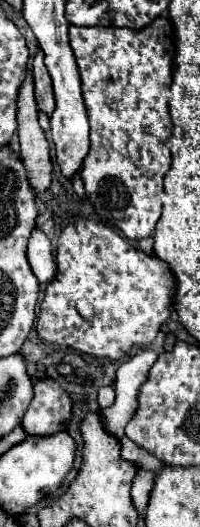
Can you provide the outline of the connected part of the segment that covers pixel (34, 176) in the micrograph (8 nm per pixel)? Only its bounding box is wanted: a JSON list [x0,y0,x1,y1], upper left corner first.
[17,71,51,193]

